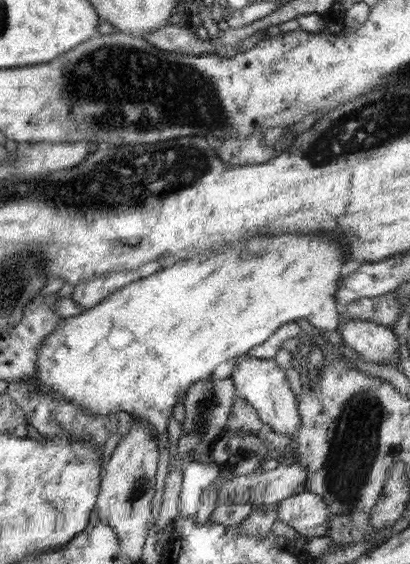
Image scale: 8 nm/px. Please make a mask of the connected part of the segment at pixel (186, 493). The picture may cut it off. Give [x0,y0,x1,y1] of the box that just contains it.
[178,462,219,516]

